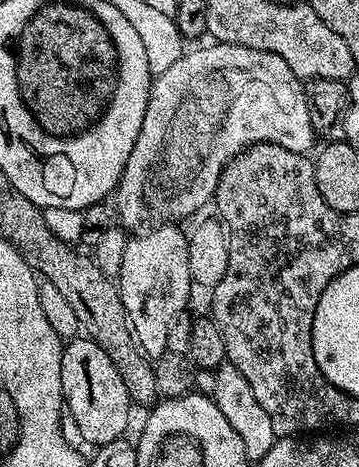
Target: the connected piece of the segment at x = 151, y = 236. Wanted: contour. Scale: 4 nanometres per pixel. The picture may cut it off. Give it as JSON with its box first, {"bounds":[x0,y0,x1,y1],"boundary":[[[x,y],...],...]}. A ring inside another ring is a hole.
{"bounds":[117,224,193,360],"boundary":[[[175,224],[152,225],[150,228],[131,236],[131,239],[124,244],[123,255],[119,258],[117,285],[121,296],[121,304],[125,304],[127,319],[132,332],[135,333],[135,342],[139,345],[139,349],[151,360],[159,358],[167,351],[169,324],[176,316],[188,309],[187,301],[191,298],[191,290],[193,291],[191,273],[189,272],[187,234],[184,231],[179,231],[179,228]]]}

